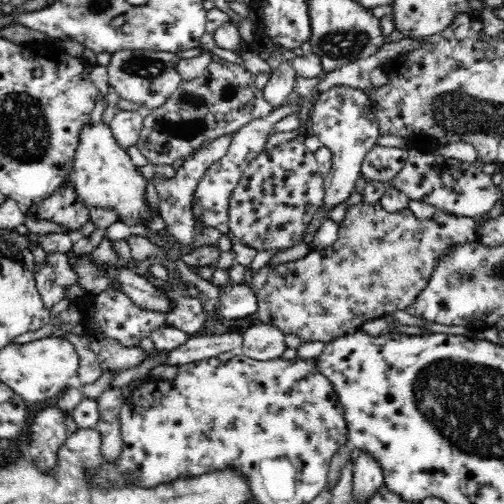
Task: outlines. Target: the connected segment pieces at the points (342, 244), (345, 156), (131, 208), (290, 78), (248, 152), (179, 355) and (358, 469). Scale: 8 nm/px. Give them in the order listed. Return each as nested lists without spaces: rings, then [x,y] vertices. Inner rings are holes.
[[[360,202],[354,206],[348,207],[346,216],[339,224],[337,233],[337,241],[334,244],[323,249],[310,250],[306,256],[276,265],[272,269],[272,272],[267,276],[266,284],[259,289],[255,289],[256,299],[258,299],[258,310],[256,310],[255,314],[260,323],[276,326],[284,335],[294,334],[300,337],[302,342],[318,341],[325,344],[330,343],[340,336],[355,333],[364,323],[370,322],[370,320],[374,320],[374,318],[382,318],[390,315],[394,310],[404,310],[408,304],[412,304],[412,300],[414,300],[414,298],[420,294],[420,290],[428,284],[430,272],[432,272],[432,268],[436,266],[436,258],[442,256],[442,254],[446,252],[448,246],[460,244],[460,242],[464,244],[464,242],[477,240],[475,218],[456,216],[437,209],[436,214],[434,214],[432,218],[418,220],[416,215],[414,215],[408,207],[400,212],[386,212],[386,210],[380,206],[379,202],[373,205],[366,205]]]
[[[337,85],[321,92],[313,100],[310,110],[312,132],[322,144],[332,153],[332,166],[328,173],[323,175],[324,196],[320,209],[324,212],[324,219],[330,218],[328,213],[345,200],[354,191],[354,184],[361,172],[361,164],[366,152],[376,146],[379,132],[378,122],[372,101],[364,91]]]
[[[94,124],[81,128],[79,143],[73,159],[72,187],[84,207],[102,208],[118,215],[118,221],[147,227],[153,219],[155,208],[149,204],[145,190],[149,180],[142,176],[140,167],[134,165],[131,156],[116,143],[112,129],[106,124]]]
[[[289,58],[274,65],[269,80],[262,88],[262,97],[264,101],[272,105],[272,110],[286,102],[292,93],[292,84],[294,84],[296,74]]]
[[[270,113],[265,117],[244,124],[230,134],[230,146],[228,146],[227,153],[220,160],[212,163],[212,166],[206,170],[202,180],[197,184],[193,200],[193,211],[197,220],[202,220],[204,224],[216,228],[221,233],[226,234],[229,231],[228,200],[230,200],[232,190],[240,182],[243,170],[257,157],[256,154],[264,148],[264,142],[277,124],[276,120],[278,118]]]
[[[230,331],[221,335],[190,336],[186,344],[176,347],[174,352],[166,352],[166,365],[180,366],[200,360],[217,358],[220,354],[242,348],[242,333]]]
[[[354,451],[353,498],[360,502],[370,498],[380,486],[384,485],[384,472],[380,463],[369,452]]]

